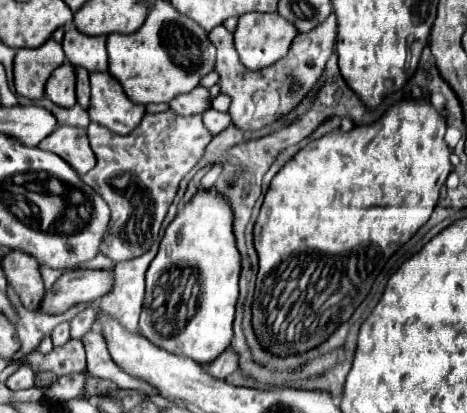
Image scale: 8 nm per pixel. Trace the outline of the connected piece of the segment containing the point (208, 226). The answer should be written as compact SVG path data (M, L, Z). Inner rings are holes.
M200 190L170 222L160 250L146 272L146 296L140 314L140 334L154 346L172 354L186 354L198 364L210 364L230 346L238 300L240 254L232 234L232 210L222 196Z

